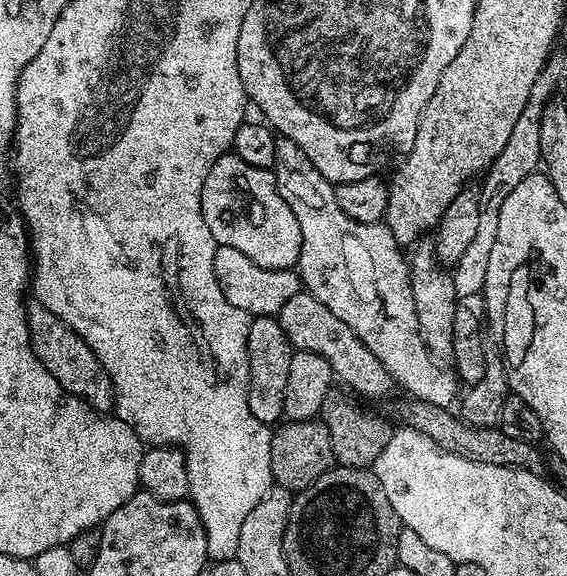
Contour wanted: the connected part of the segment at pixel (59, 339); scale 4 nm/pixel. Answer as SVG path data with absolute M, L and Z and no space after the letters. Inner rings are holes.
M37 300L27 301L26 319L32 352L38 357L40 364L44 364L44 368L52 372L52 376L56 376L58 383L69 394L86 402L92 409L99 412L113 411L114 385L108 372L104 372L100 360L96 360L92 348L88 348L88 344L84 344L84 340L76 336L72 328L65 326L60 316L52 316L52 312L48 312L48 308L44 308L44 304Z

